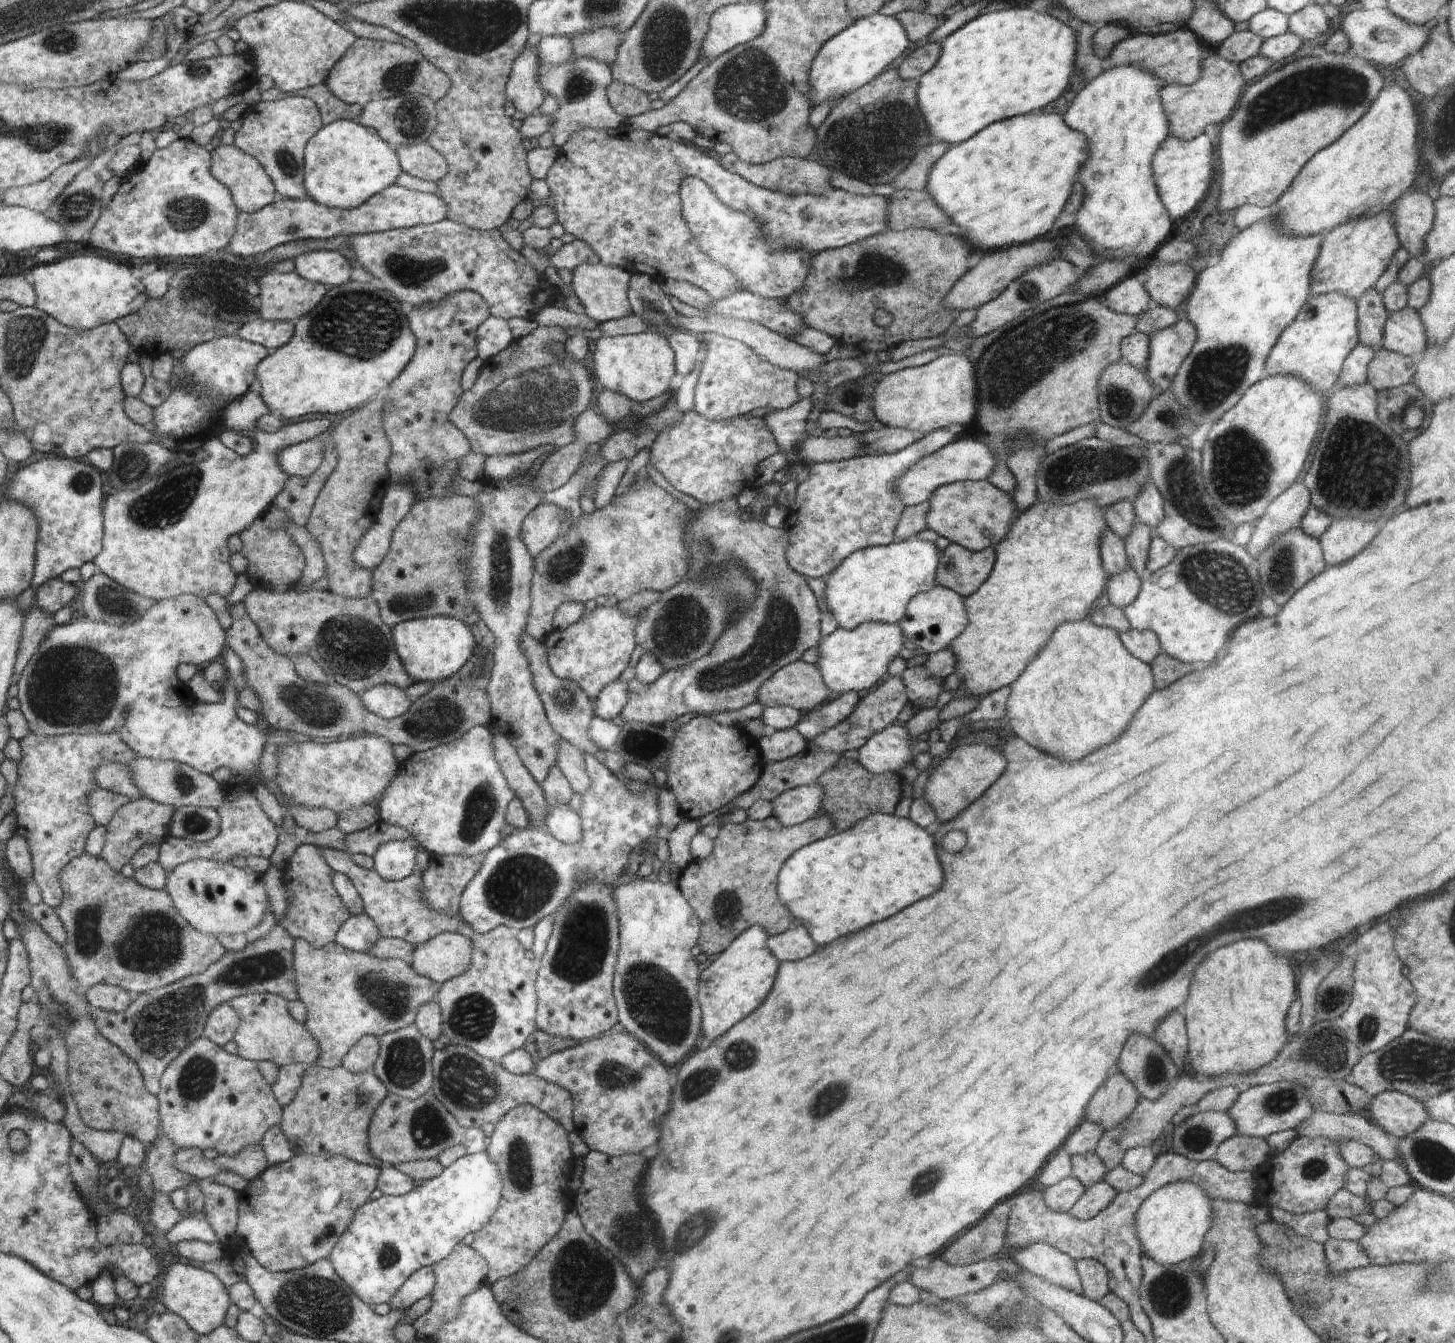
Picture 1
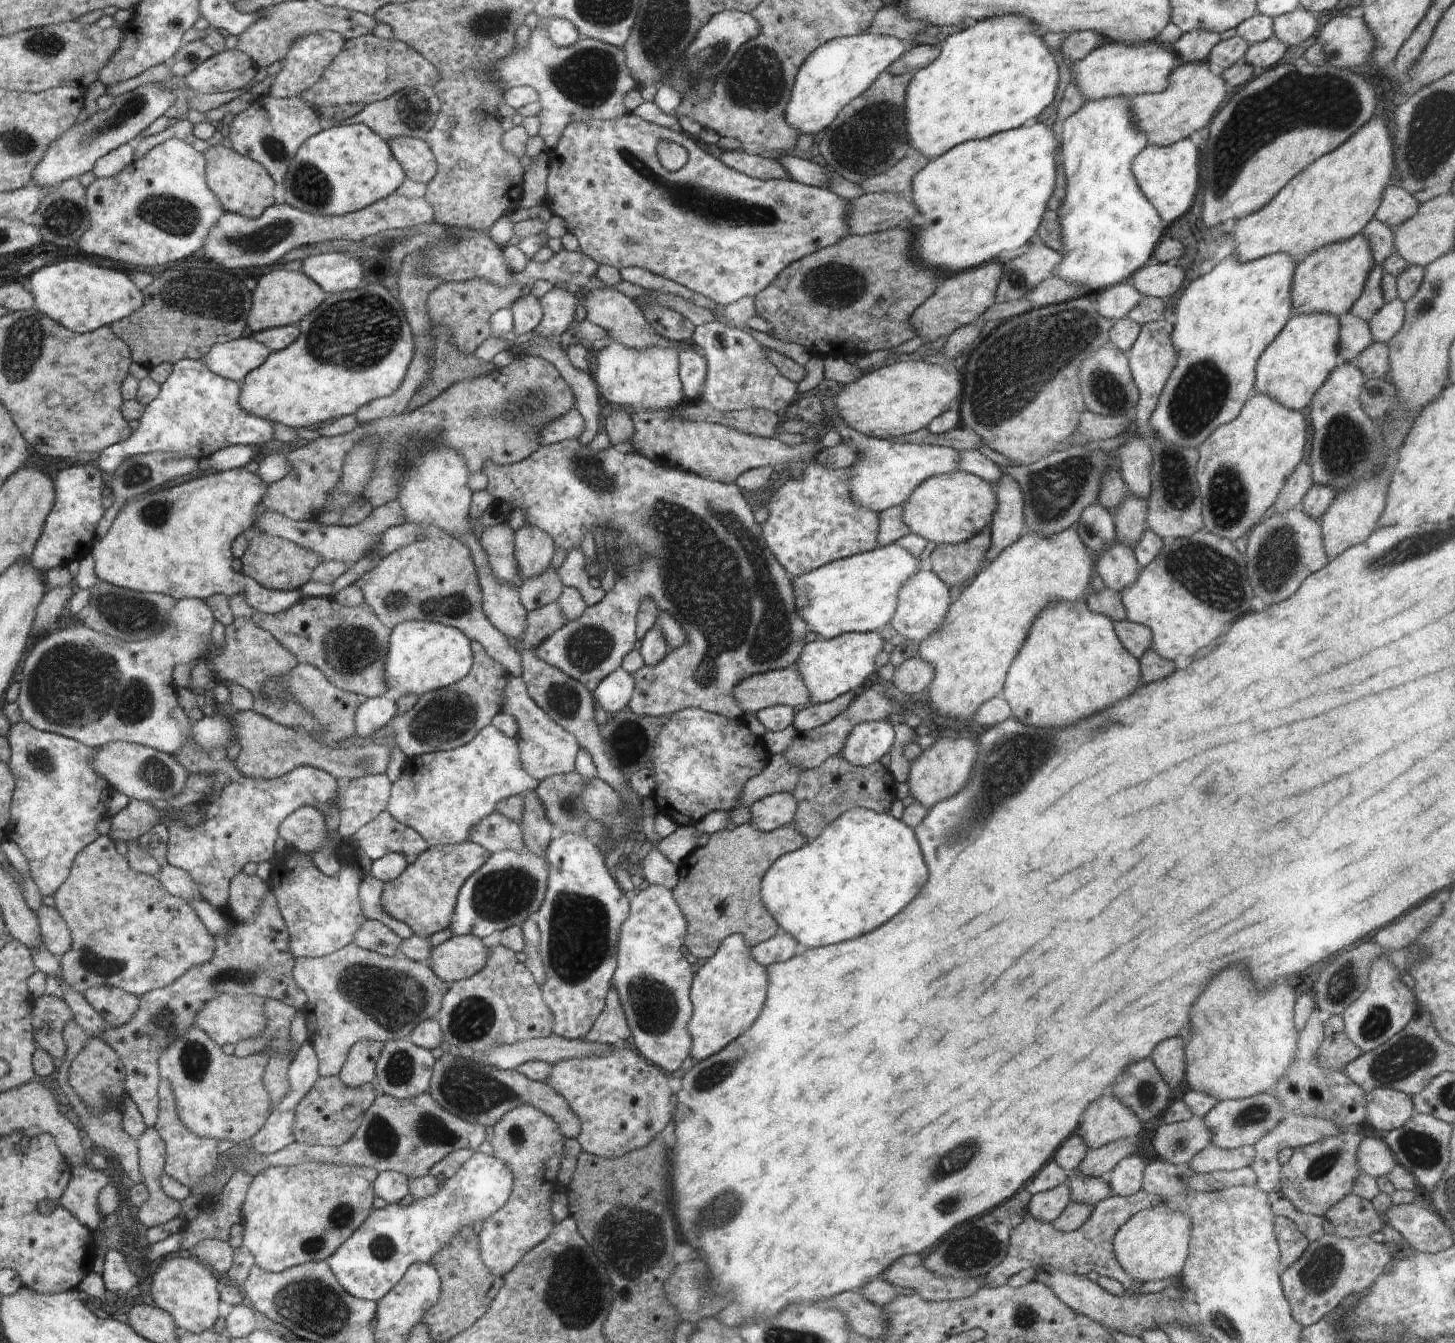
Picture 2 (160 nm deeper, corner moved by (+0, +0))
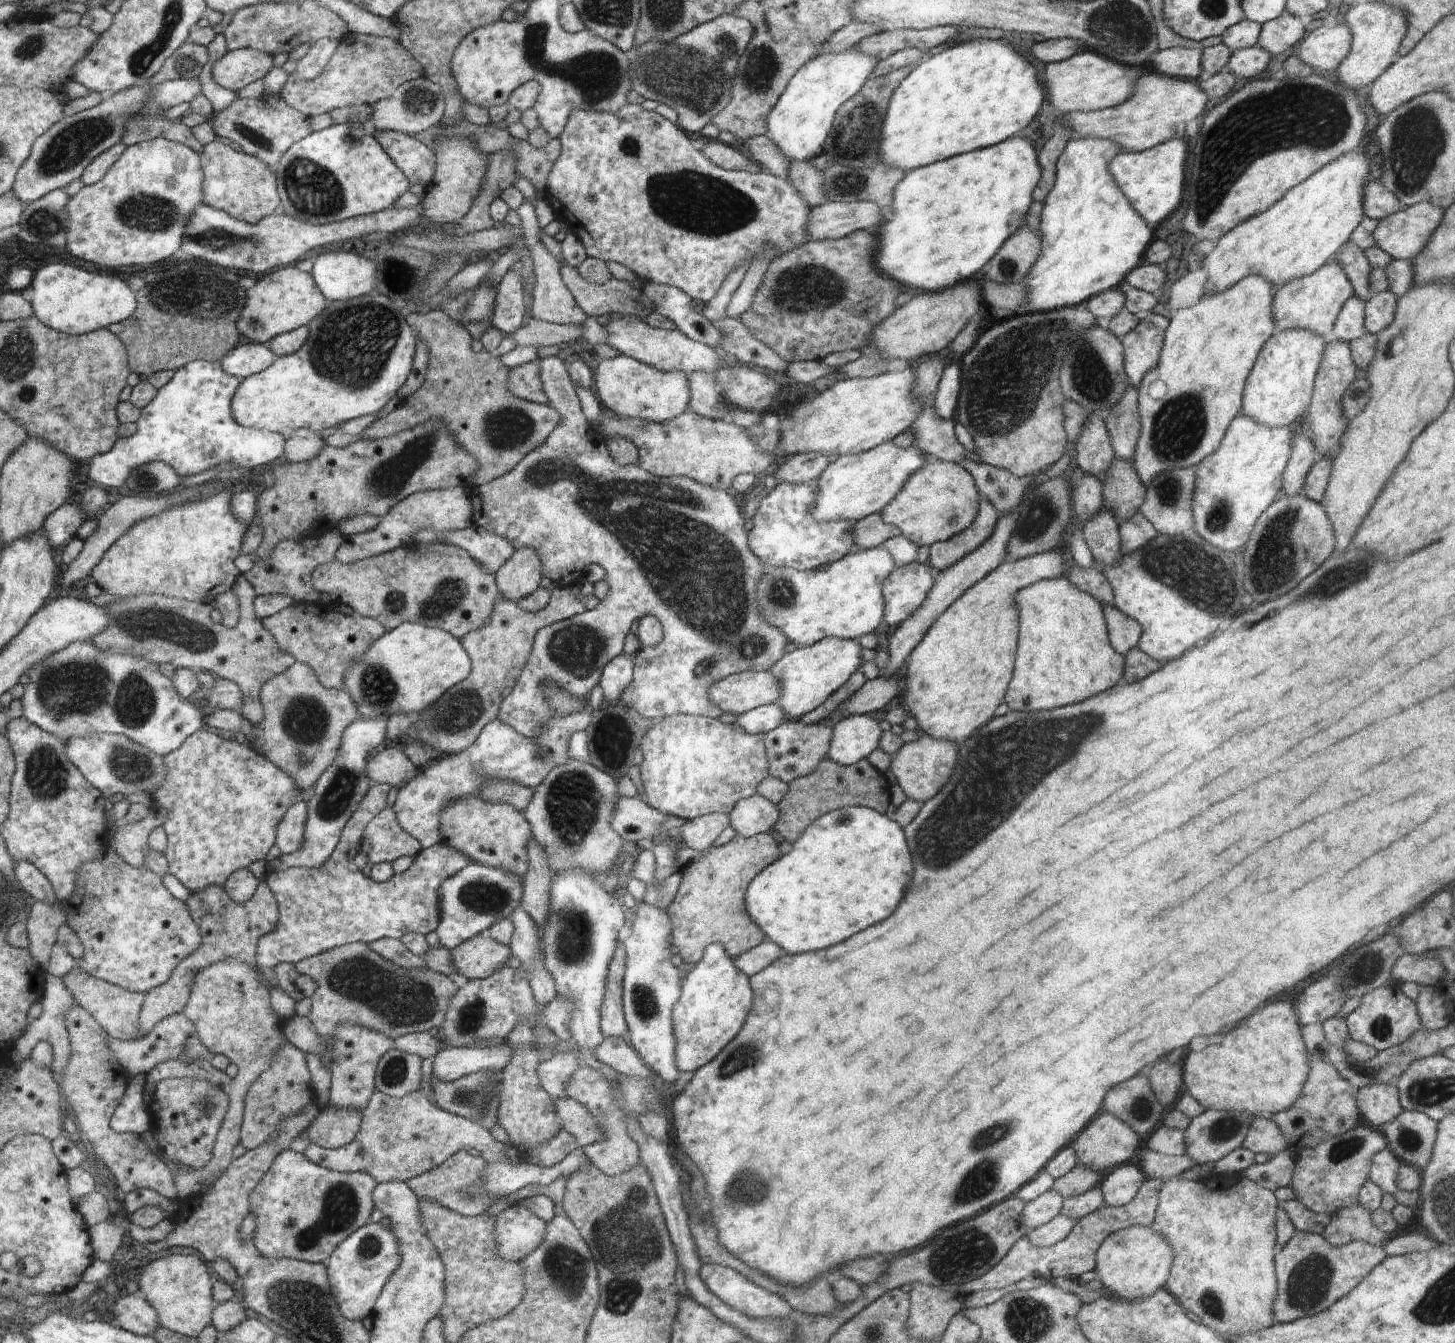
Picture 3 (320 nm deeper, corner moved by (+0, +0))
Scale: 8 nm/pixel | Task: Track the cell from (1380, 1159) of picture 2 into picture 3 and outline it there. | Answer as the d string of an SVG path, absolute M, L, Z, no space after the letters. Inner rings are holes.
M1389 1148L1375 1154L1370 1165L1369 1179L1376 1183L1383 1192L1394 1194L1397 1188L1398 1169L1402 1163Z

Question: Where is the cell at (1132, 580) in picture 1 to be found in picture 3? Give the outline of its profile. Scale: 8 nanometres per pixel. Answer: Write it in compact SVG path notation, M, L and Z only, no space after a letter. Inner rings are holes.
M1102 507L1081 527L1098 568L1115 563L1122 556L1118 522L1110 509Z

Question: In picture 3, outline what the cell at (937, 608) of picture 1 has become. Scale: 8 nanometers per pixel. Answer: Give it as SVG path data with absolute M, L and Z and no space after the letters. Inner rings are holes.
M919 561L892 570L881 588L885 604L884 622L888 626L898 626L908 618L924 602L935 575L928 563Z

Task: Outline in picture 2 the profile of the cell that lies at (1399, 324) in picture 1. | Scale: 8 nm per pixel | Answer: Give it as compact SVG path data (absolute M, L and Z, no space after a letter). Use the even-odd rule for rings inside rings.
M1398 297L1390 302L1385 302L1367 320L1371 337L1376 342L1387 342L1400 330L1405 317L1405 304Z

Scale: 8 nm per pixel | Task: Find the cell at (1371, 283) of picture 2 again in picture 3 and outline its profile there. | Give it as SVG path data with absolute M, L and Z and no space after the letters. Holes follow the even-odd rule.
M1350 240L1339 248L1336 258L1351 282L1353 294L1366 302L1372 296L1368 284L1372 268L1364 251Z

